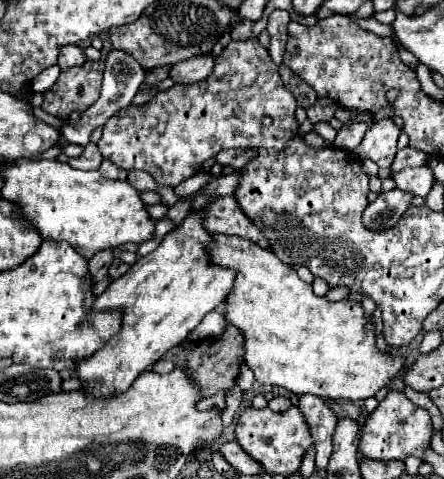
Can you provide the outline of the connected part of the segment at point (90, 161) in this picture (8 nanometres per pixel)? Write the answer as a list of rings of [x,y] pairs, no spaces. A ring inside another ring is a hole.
[[[91,142],[85,146],[85,152],[79,158],[70,158],[69,166],[77,168],[77,170],[97,170],[101,164],[103,156],[99,152],[97,146],[93,146]]]

